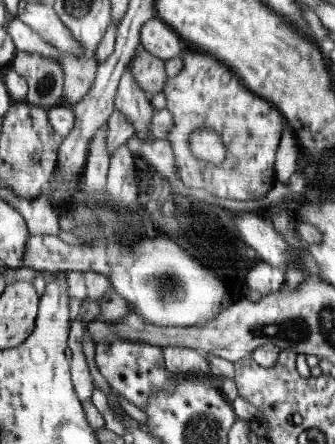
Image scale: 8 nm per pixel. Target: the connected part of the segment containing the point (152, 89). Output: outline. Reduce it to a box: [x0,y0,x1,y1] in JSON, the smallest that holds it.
[131,50,168,95]

